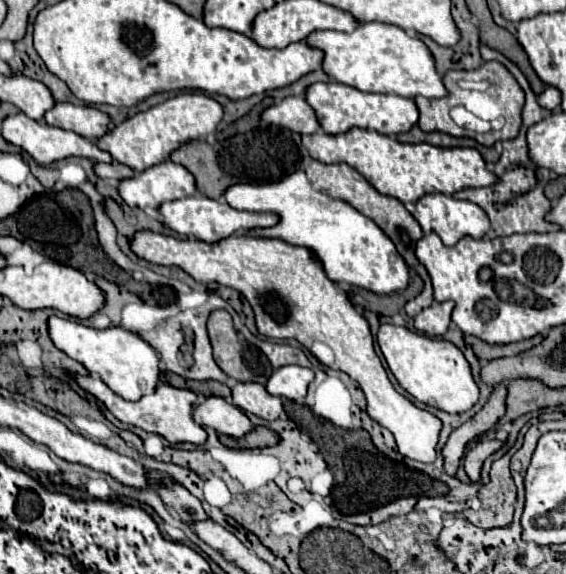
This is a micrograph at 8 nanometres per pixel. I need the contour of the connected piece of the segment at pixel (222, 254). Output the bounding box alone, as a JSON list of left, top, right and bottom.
[132,230,442,464]

